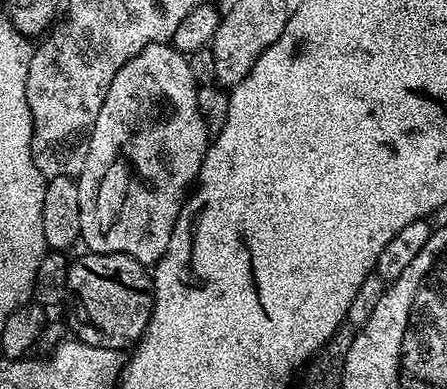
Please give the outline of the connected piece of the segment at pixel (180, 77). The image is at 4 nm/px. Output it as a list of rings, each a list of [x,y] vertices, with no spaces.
[[[157,43],[147,45],[138,55],[134,55],[114,75],[114,83],[110,83],[110,91],[106,91],[106,99],[102,103],[102,111],[98,111],[98,119],[92,128],[92,138],[88,144],[86,163],[82,167],[76,186],[78,187],[78,207],[82,207],[82,227],[80,228],[80,241],[93,253],[125,253],[134,259],[141,261],[145,267],[155,266],[162,254],[168,250],[170,235],[176,226],[176,220],[180,214],[194,182],[200,176],[200,168],[204,162],[204,156],[208,153],[210,144],[210,129],[204,120],[203,113],[198,105],[196,80],[190,71],[190,63],[185,54],[176,50],[171,43]]]

